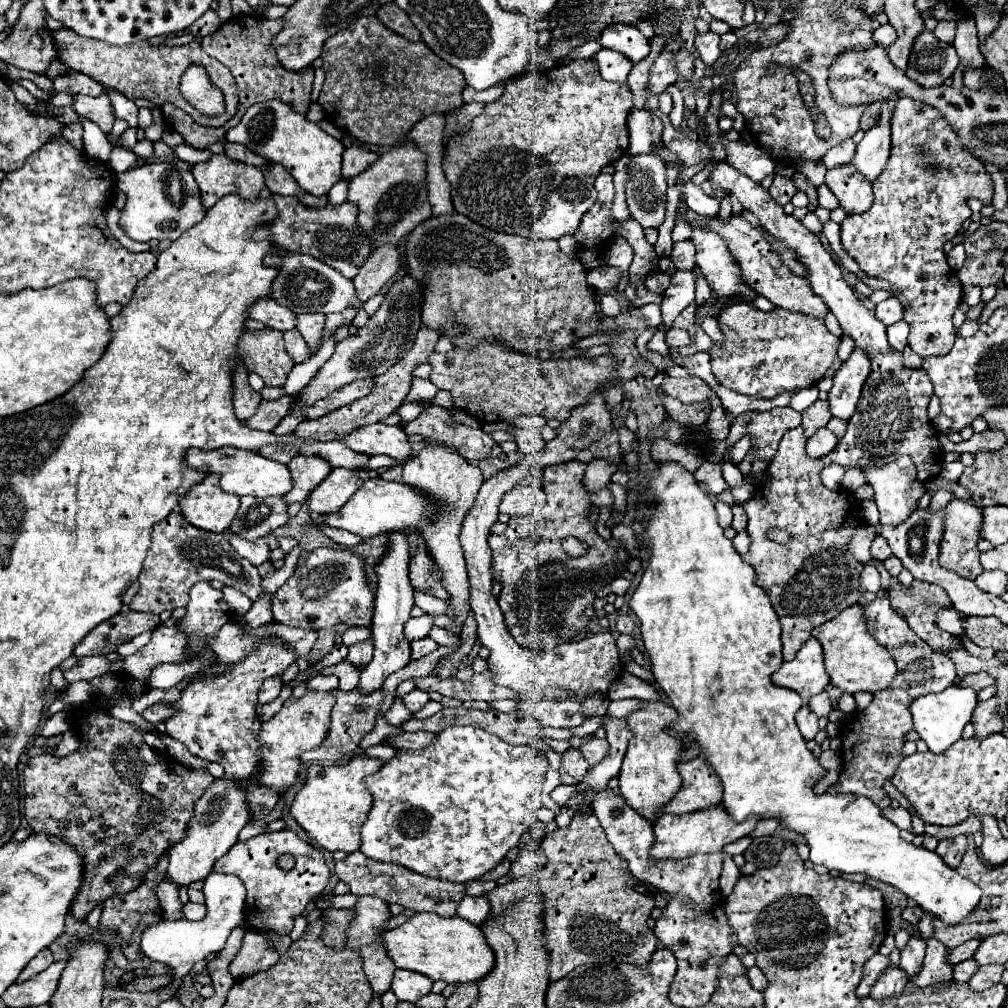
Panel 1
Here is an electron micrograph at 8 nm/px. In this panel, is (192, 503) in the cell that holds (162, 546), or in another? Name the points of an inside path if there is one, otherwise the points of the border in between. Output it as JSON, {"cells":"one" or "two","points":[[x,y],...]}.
{"cells":"two","points":[[177,508],[197,528],[225,534]]}

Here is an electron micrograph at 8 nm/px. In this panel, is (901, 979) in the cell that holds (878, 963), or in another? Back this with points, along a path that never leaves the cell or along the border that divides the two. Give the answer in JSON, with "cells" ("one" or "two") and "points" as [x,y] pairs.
{"cells":"two","points":[[870,997],[871,988],[879,979],[879,976],[881,976],[881,974],[889,966]]}

